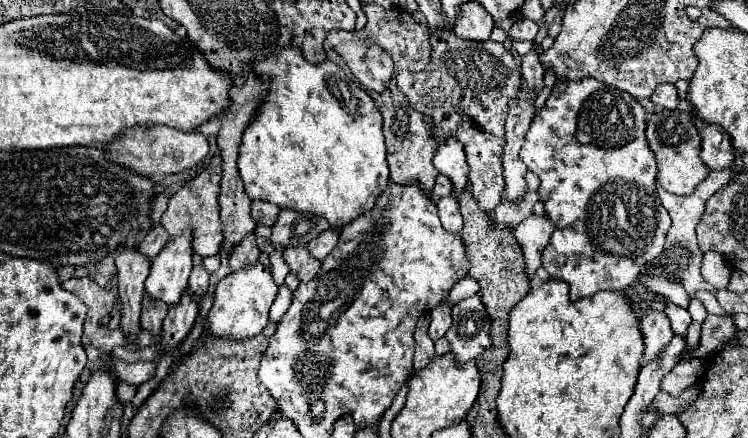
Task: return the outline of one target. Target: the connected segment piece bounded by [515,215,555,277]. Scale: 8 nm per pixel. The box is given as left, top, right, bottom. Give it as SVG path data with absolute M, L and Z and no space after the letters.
M531 215L515 227L515 237L523 249L529 277L533 277L535 271L541 267L541 253L547 247L553 231L555 223L551 223L547 215Z

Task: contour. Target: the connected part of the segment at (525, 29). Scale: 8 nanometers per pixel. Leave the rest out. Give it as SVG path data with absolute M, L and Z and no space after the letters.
M521 19L521 21L515 21L509 29L509 37L515 39L515 41L533 41L535 35L539 31L539 25L537 21L531 21L531 19Z

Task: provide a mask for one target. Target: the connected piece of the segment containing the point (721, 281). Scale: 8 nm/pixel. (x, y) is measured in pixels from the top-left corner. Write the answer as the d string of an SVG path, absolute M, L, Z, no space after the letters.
M711 251L711 253L705 253L703 255L703 261L701 261L701 275L707 283L711 283L713 287L717 289L725 289L727 283L729 283L729 277L731 277L731 267L727 263L727 259L717 253L717 251Z

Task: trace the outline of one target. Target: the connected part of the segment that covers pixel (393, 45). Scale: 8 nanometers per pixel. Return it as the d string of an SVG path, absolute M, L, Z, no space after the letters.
M363 3L361 5L365 17L367 17L367 31L371 33L371 39L377 41L385 51L393 53L395 69L407 69L409 71L422 71L429 63L431 57L431 45L429 45L429 29L421 23L417 23L411 13L407 13L403 7L391 7L383 9L377 3Z

